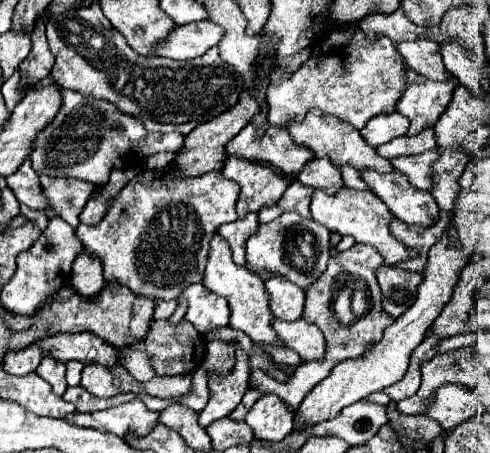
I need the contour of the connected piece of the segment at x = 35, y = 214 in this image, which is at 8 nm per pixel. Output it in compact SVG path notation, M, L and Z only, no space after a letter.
M22 205L22 207L20 207L20 213L27 219L34 221L41 232L43 232L48 225L49 219L43 210L32 210L28 209L26 205Z

